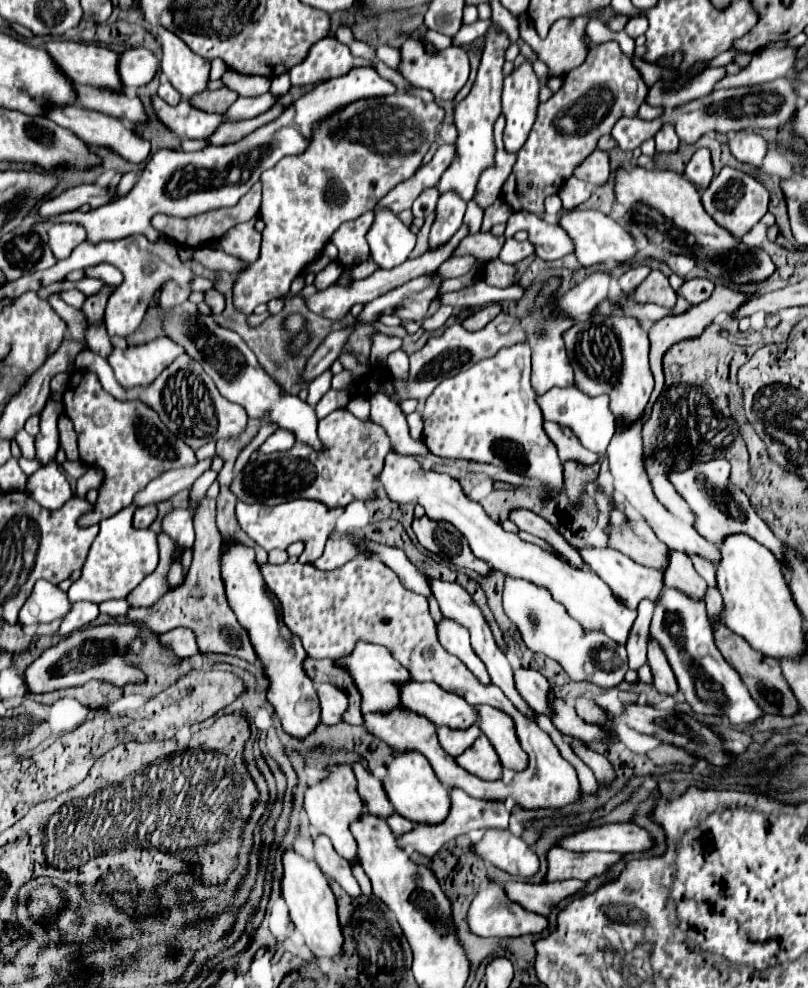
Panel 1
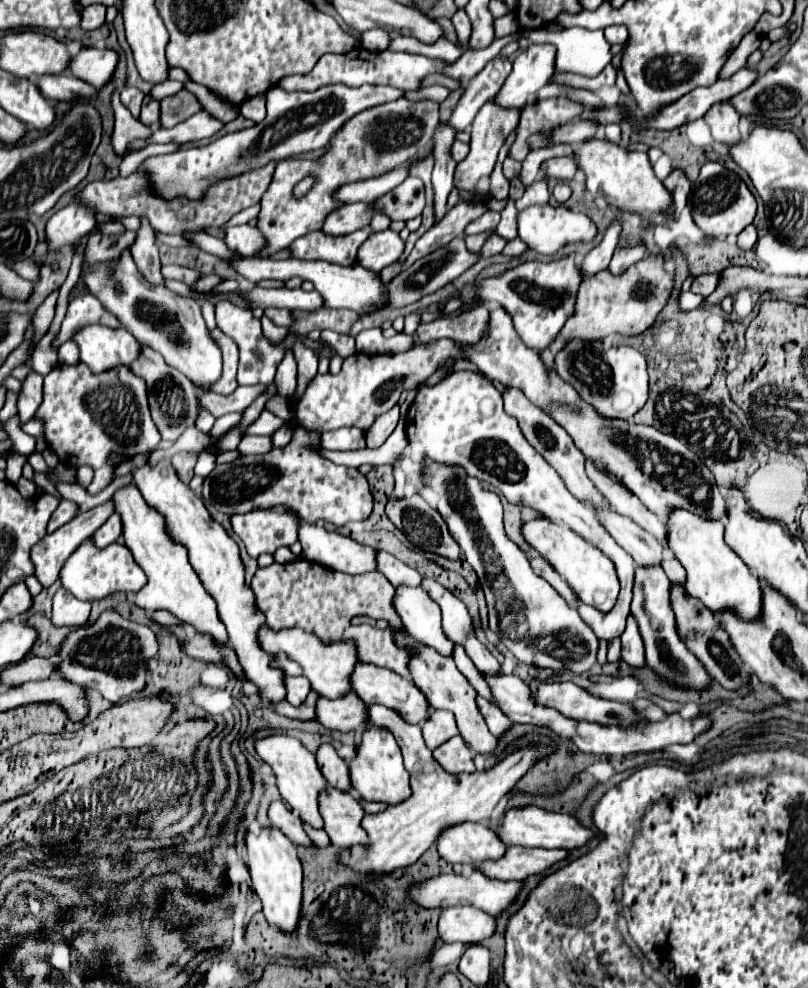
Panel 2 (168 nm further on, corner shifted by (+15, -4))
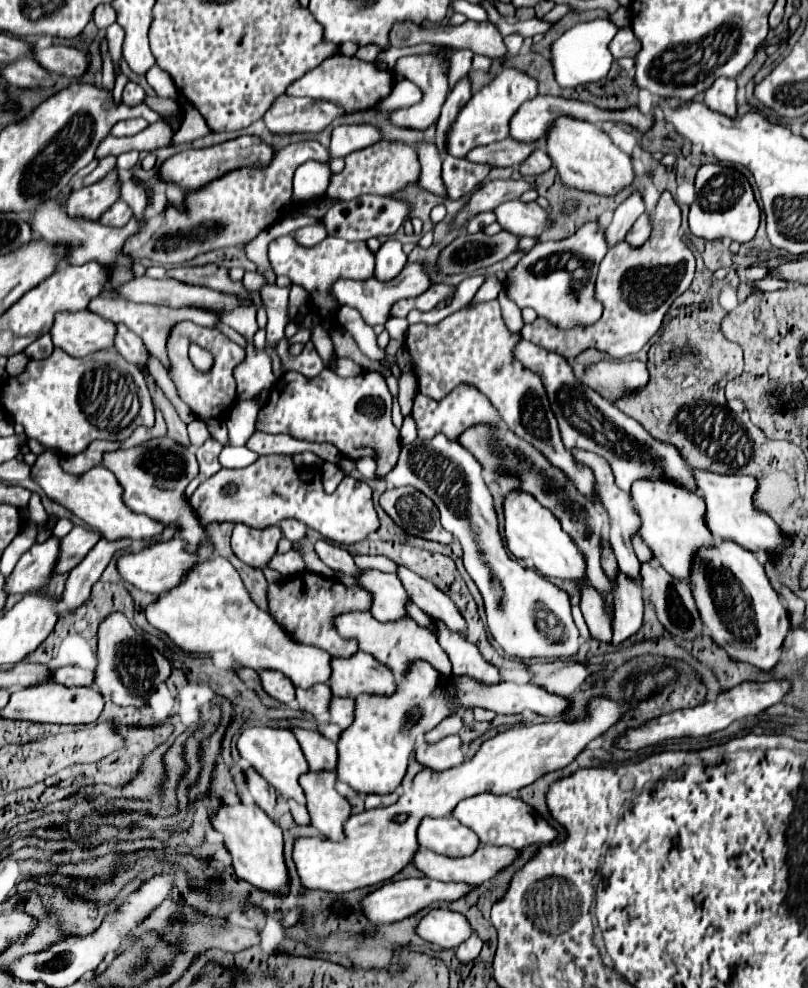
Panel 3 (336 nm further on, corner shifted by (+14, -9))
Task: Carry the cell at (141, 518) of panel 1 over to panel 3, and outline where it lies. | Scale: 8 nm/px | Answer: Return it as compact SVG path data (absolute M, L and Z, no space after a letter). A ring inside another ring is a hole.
M74 527L66 537L60 539L62 555L58 555L58 567L54 569L54 575L72 571L86 557L86 553L94 547L98 539L100 539L98 533L86 531L82 527Z

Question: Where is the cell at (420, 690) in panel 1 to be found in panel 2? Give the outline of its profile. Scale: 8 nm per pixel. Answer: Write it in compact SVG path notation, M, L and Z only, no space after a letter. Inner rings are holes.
M359 662L351 676L351 684L353 684L353 692L359 694L359 698L365 704L383 704L383 706L395 710L409 724L421 724L429 716L427 714L429 704L425 702L425 694L421 694L421 690L417 690L417 686L413 686L411 680L401 678L393 670L385 670L385 668L373 666L373 664Z

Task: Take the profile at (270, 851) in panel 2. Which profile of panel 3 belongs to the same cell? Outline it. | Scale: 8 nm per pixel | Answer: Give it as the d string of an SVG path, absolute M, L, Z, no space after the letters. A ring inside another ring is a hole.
M220 803L218 811L210 815L210 823L224 835L224 845L232 857L232 867L238 877L276 895L288 893L288 871L282 853L282 829L258 805Z

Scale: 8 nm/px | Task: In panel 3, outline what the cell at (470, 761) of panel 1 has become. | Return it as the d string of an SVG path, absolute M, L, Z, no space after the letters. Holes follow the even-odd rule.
M450 735L438 743L422 743L422 745L418 745L414 759L434 771L444 771L444 769L456 767L458 763L464 761L460 745L462 745L462 741L458 735Z

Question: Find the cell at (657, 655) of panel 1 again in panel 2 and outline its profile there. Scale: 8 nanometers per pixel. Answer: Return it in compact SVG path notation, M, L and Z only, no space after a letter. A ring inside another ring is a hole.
M633 616L627 620L627 628L621 636L621 646L623 646L623 660L631 668L645 668L645 650L643 650L643 640L637 630L637 622Z

